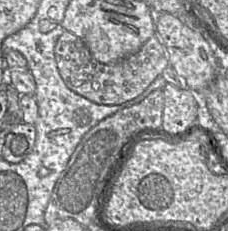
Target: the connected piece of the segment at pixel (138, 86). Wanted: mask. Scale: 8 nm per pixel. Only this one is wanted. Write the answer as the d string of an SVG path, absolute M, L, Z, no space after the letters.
M64 30L55 44L54 56L58 72L65 85L76 94L101 105L121 104L137 97L169 64L166 49L156 34L150 37L137 52L114 64L104 64L91 55L80 38Z

